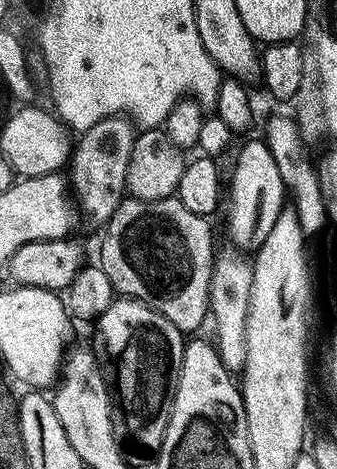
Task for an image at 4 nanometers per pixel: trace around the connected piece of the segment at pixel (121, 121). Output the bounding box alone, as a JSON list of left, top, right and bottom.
[67,116,134,222]

